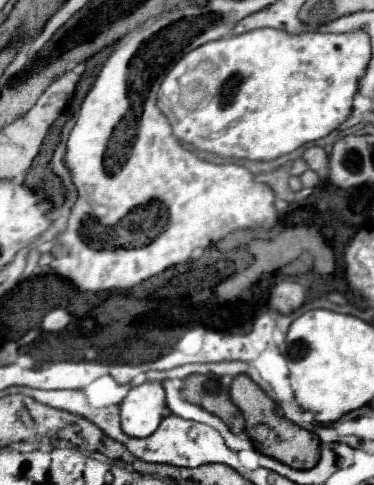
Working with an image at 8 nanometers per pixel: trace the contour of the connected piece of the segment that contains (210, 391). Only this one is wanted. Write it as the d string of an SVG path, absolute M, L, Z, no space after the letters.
M191 374L189 378L185 378L181 394L187 402L197 404L197 406L205 408L207 412L219 416L231 428L233 434L243 432L245 418L241 416L241 410L231 402L229 390L223 388L223 384L219 382L217 376Z

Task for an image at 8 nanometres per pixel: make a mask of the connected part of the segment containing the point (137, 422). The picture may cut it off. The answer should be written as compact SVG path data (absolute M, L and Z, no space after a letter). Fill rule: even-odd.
M143 382L141 386L133 386L125 396L125 400L121 402L121 428L127 436L133 438L151 436L163 418L163 410L165 410L165 390L161 382Z

